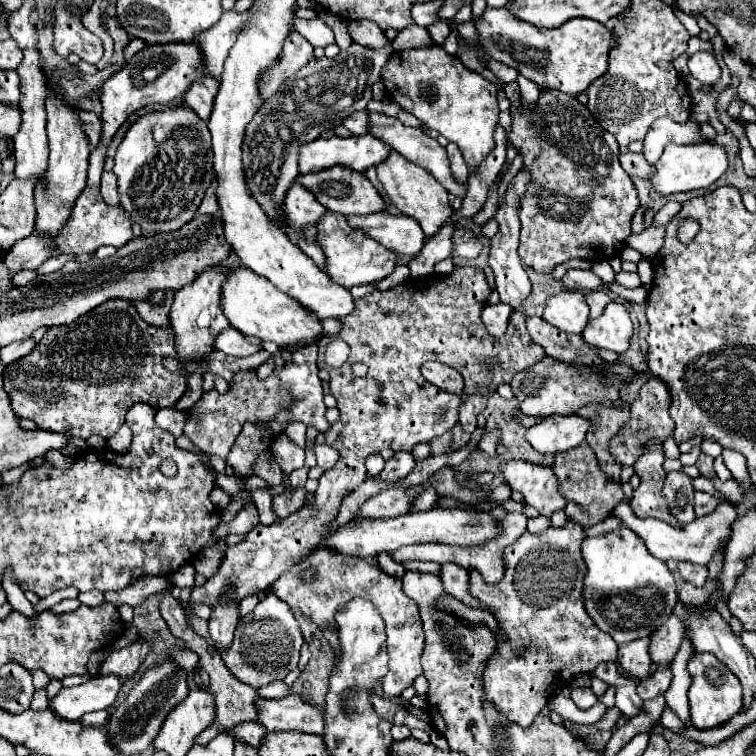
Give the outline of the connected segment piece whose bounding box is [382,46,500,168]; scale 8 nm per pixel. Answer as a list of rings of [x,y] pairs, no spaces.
[[[442,46],[394,52],[382,68],[382,82],[388,96],[392,96],[402,110],[414,114],[428,128],[438,130],[446,140],[454,142],[464,154],[468,168],[478,166],[486,154],[494,150],[494,130],[500,114],[496,86],[482,74],[468,70]]]

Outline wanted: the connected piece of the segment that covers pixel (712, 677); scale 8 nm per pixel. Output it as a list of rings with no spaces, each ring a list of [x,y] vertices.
[[[694,654],[694,658],[688,662],[688,672],[692,676],[688,700],[690,700],[690,718],[692,718],[694,728],[698,730],[718,728],[740,712],[742,686],[738,684],[738,678],[722,662],[718,662],[712,654]]]

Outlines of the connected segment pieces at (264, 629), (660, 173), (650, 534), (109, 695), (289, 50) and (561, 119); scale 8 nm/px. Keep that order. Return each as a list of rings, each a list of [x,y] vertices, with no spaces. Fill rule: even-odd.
[[[270,592],[262,596],[254,612],[240,620],[234,632],[234,642],[228,650],[222,652],[222,660],[230,674],[236,676],[240,682],[250,684],[254,688],[262,688],[272,680],[282,680],[292,668],[298,666],[302,642],[304,636],[300,632],[298,622],[294,620],[292,610],[286,606],[286,602],[282,602]]]
[[[696,142],[696,144],[686,144],[686,146],[668,144],[660,160],[654,164],[654,170],[656,172],[652,178],[652,186],[656,192],[664,196],[674,194],[674,192],[700,190],[714,184],[728,170],[728,154],[724,146],[720,146],[718,142]]]
[[[722,502],[716,506],[716,510],[708,516],[696,518],[694,522],[686,524],[682,530],[662,522],[662,520],[654,520],[654,518],[636,518],[632,508],[628,504],[618,504],[612,512],[614,516],[622,518],[624,526],[628,526],[630,530],[634,530],[638,536],[642,536],[642,540],[646,542],[648,550],[658,558],[658,560],[678,560],[678,562],[692,562],[692,564],[702,564],[708,566],[710,560],[714,558],[714,554],[718,550],[724,550],[728,540],[730,540],[730,526],[736,522],[738,512],[732,504]]]
[[[96,676],[80,686],[62,688],[50,708],[66,720],[78,720],[86,712],[108,710],[122,690],[120,676]]]
[[[290,32],[290,36],[284,42],[278,62],[270,70],[262,72],[258,80],[262,100],[268,100],[274,92],[278,92],[280,84],[284,84],[286,78],[294,76],[298,68],[306,66],[312,60],[312,52],[314,52],[314,46],[302,34]]]
[[[510,82],[504,88],[506,96],[512,102],[512,130],[508,134],[510,142],[524,154],[524,166],[532,172],[532,182],[526,188],[526,196],[522,198],[522,232],[520,232],[520,260],[524,266],[534,268],[536,272],[548,274],[554,266],[582,258],[590,262],[608,260],[632,234],[632,216],[640,206],[636,188],[630,176],[620,166],[620,150],[610,132],[606,132],[590,114],[586,106],[582,106],[574,96],[562,92],[544,92],[540,94],[536,106],[532,110],[518,112],[516,106],[520,102],[518,82]],[[526,134],[538,134],[538,140],[526,138]]]

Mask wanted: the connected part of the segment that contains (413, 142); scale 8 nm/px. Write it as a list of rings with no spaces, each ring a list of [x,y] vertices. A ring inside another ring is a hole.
[[[370,112],[370,134],[376,136],[376,138],[380,138],[382,142],[386,142],[388,146],[392,146],[396,152],[400,152],[400,154],[406,156],[408,160],[412,160],[412,162],[416,162],[416,164],[422,164],[428,172],[434,172],[434,176],[438,178],[438,182],[440,182],[452,196],[456,196],[456,198],[460,198],[460,200],[466,198],[468,186],[466,186],[466,184],[460,184],[460,182],[454,178],[454,174],[452,174],[452,170],[450,170],[450,162],[448,162],[446,150],[444,150],[444,146],[438,144],[436,138],[428,136],[426,132],[422,132],[422,130],[418,130],[418,128],[408,128],[408,126],[404,126],[398,118],[390,118],[390,116],[384,116],[384,114],[374,114],[374,112]]]

